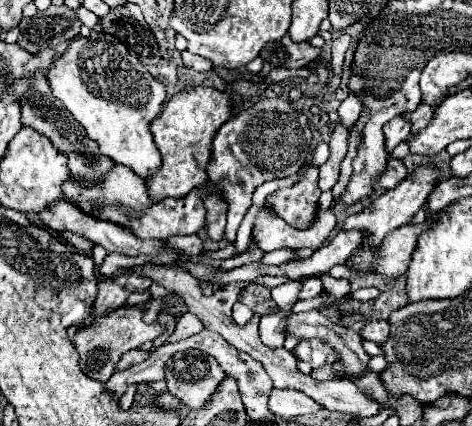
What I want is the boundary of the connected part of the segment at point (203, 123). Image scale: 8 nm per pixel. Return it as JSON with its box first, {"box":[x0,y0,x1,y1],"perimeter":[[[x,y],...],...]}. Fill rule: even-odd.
{"box":[147,87,229,203],"perimeter":[[[195,87],[177,93],[171,101],[165,103],[163,111],[149,123],[155,145],[163,157],[161,169],[147,183],[151,203],[159,203],[165,197],[183,197],[207,181],[205,167],[209,163],[213,135],[229,117],[229,97],[217,89]]]}

